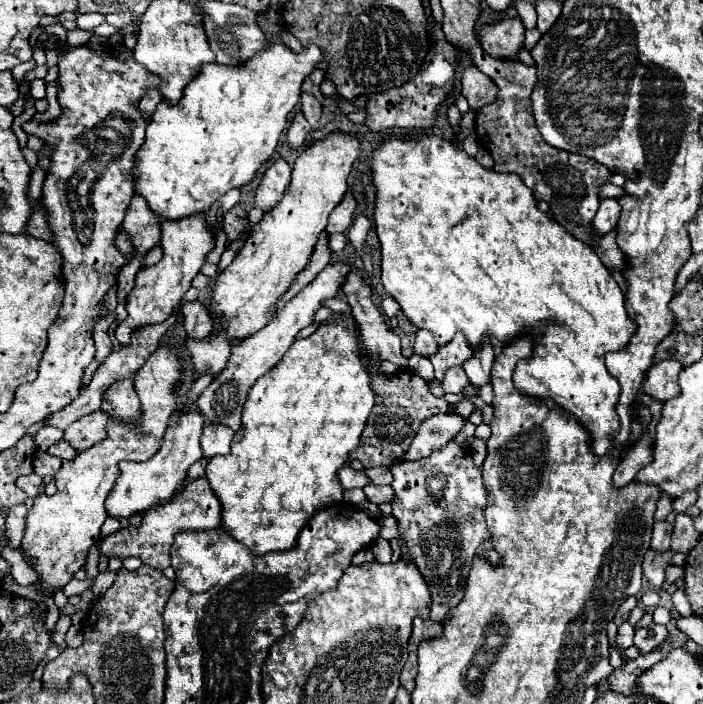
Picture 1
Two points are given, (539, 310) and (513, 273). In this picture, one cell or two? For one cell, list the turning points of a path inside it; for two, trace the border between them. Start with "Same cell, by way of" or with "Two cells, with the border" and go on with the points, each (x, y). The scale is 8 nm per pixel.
Same cell, by way of (529, 296)

